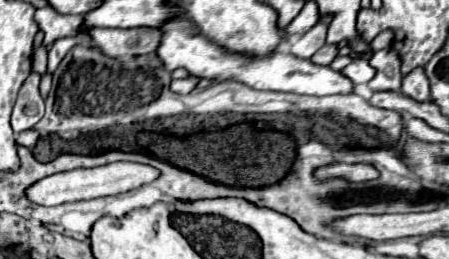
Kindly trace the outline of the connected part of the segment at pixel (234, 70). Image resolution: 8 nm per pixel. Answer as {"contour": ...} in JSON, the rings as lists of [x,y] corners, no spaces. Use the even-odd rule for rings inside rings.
{"contour":[[[181,17],[179,21],[175,21],[175,25],[167,25],[167,29],[161,29],[163,45],[157,49],[157,55],[167,71],[183,67],[193,77],[209,79],[211,85],[223,81],[237,81],[253,89],[269,89],[269,91],[283,91],[297,95],[333,95],[333,93],[353,91],[351,81],[347,81],[347,77],[343,77],[339,71],[333,71],[331,67],[315,65],[309,59],[299,59],[295,55],[285,55],[285,53],[271,53],[267,57],[249,57],[245,53],[231,53],[199,33],[193,35],[193,27],[195,25],[187,17]]]}

